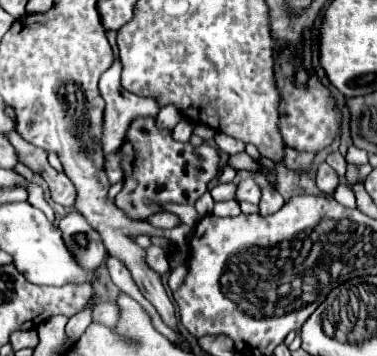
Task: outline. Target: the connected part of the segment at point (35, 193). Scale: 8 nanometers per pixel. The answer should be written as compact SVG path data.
M25 180L23 184L29 186L29 204L33 204L35 208L39 208L51 222L55 222L55 212L53 212L53 208L47 204L47 200L45 200L45 196L43 196L43 190L41 190L37 184L29 182L29 180Z

